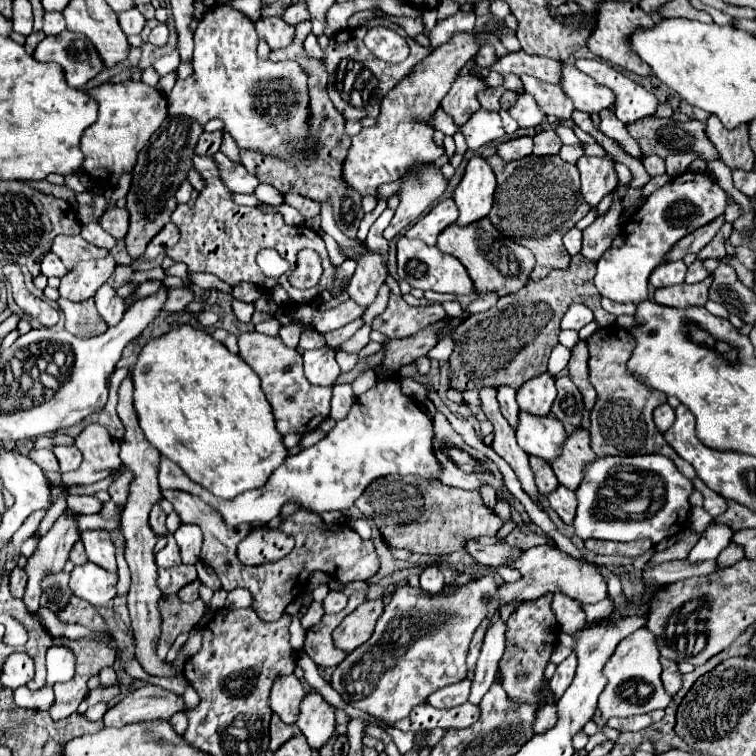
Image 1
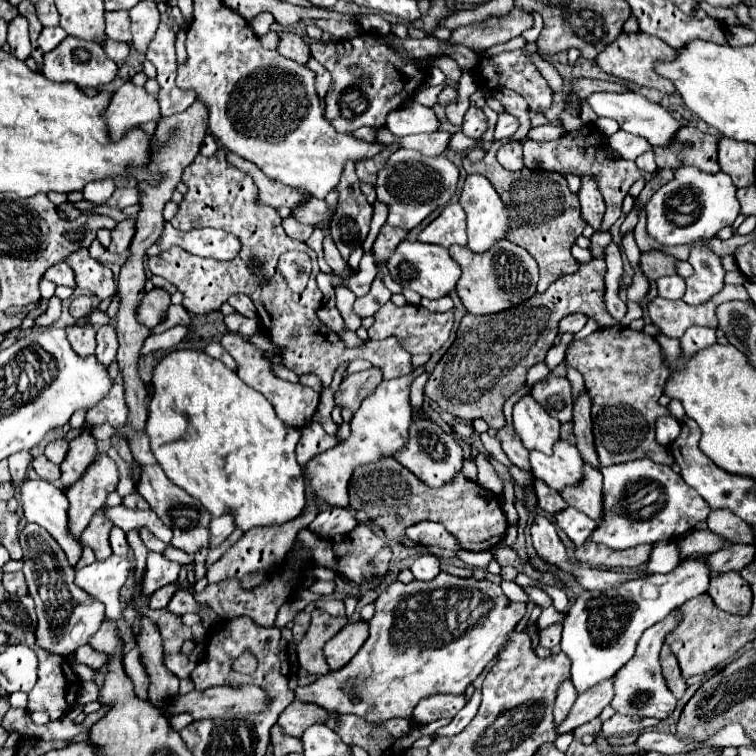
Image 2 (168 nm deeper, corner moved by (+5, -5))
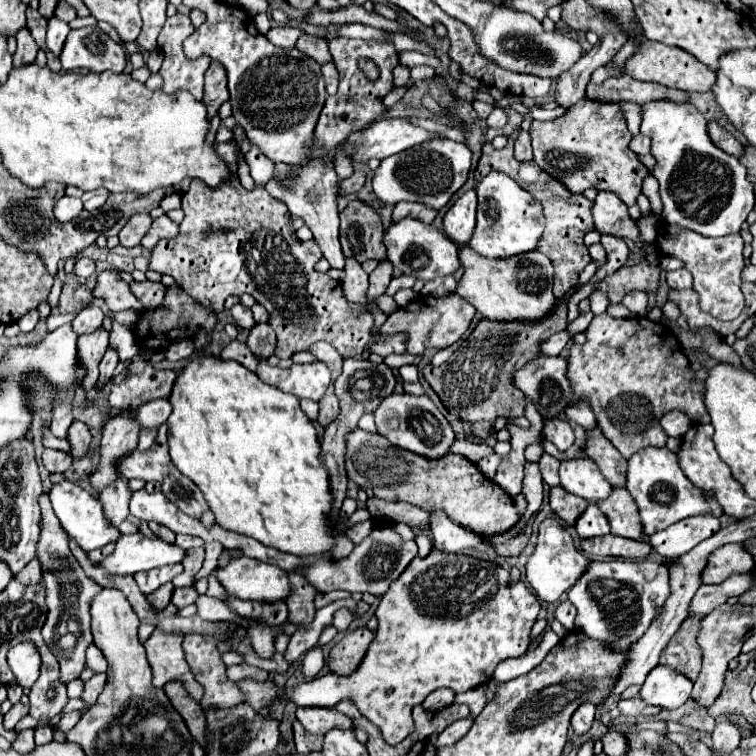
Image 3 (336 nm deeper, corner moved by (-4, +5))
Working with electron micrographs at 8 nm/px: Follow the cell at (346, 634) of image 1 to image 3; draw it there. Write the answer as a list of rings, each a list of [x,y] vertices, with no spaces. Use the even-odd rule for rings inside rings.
[[[366,627],[356,629],[354,633],[348,633],[342,641],[338,641],[332,647],[332,651],[328,655],[330,671],[334,675],[348,675],[348,673],[356,671],[372,641],[374,641],[374,633]]]

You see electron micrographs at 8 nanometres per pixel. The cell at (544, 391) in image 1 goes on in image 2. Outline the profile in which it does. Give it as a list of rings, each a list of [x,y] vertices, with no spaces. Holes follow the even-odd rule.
[[[525,395],[515,403],[513,425],[527,449],[539,449],[545,455],[551,455],[551,447],[559,439],[561,423],[547,415],[531,395]]]

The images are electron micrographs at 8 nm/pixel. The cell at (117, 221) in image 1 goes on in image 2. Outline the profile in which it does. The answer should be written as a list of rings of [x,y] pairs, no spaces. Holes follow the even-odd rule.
[[[125,219],[125,221],[117,223],[117,227],[111,231],[109,251],[111,253],[123,253],[123,251],[127,251],[133,233],[135,233],[135,223],[131,219]]]

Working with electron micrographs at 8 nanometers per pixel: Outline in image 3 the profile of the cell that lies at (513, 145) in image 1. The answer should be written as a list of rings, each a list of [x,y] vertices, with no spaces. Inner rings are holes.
[[[520,131],[514,143],[514,155],[518,161],[532,161],[532,145],[530,145],[530,133]]]

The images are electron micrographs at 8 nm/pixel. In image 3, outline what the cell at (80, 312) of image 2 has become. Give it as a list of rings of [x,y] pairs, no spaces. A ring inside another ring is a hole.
[[[84,305],[74,323],[72,323],[72,329],[74,333],[78,335],[86,335],[86,333],[92,333],[92,331],[98,331],[102,327],[102,321],[104,321],[104,313],[100,311],[100,307],[88,307]]]

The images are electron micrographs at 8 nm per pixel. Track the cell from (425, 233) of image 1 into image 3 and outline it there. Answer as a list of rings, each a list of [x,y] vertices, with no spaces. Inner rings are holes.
[[[476,189],[466,191],[444,215],[444,231],[456,243],[468,243],[476,225]]]

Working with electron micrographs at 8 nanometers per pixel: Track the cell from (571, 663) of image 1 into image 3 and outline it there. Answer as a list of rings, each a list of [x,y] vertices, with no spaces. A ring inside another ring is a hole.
[[[584,703],[576,709],[574,717],[572,717],[572,729],[576,735],[586,735],[592,727],[592,721],[594,721],[594,713],[596,713],[596,707],[592,703]]]

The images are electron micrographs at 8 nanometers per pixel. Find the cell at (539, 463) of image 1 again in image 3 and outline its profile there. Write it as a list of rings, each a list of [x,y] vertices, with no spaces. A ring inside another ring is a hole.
[[[552,487],[550,489],[550,507],[568,525],[574,525],[574,519],[578,519],[584,513],[584,509],[588,507],[588,501],[582,497],[576,497],[572,493],[566,493],[566,489],[562,489],[562,487]]]

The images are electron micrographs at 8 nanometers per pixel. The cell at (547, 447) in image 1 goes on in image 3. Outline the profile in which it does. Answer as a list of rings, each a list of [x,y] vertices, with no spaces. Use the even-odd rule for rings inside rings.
[[[570,459],[560,463],[560,481],[568,493],[584,497],[588,503],[604,501],[610,497],[612,485],[602,477],[598,465],[592,459]]]

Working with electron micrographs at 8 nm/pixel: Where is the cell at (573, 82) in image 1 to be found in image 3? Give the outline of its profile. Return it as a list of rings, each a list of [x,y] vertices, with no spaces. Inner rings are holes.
[[[652,101],[646,103],[640,131],[652,139],[656,167],[652,175],[660,183],[664,203],[662,221],[676,223],[706,237],[738,233],[754,209],[754,185],[746,179],[746,167],[722,149],[712,145],[706,131],[706,117],[690,103]]]

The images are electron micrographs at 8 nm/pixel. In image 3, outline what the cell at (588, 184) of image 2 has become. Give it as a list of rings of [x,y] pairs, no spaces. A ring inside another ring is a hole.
[[[600,191],[596,195],[592,217],[594,217],[596,231],[600,231],[602,235],[614,235],[632,241],[636,241],[640,235],[636,223],[628,215],[628,207],[614,193]]]

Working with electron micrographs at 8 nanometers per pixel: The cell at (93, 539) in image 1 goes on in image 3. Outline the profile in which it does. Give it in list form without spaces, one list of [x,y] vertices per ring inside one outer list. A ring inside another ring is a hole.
[[[114,481],[114,485],[108,485],[100,493],[100,503],[104,505],[106,517],[112,521],[112,525],[120,525],[128,517],[128,503],[130,503],[132,491],[128,487],[128,481]]]

